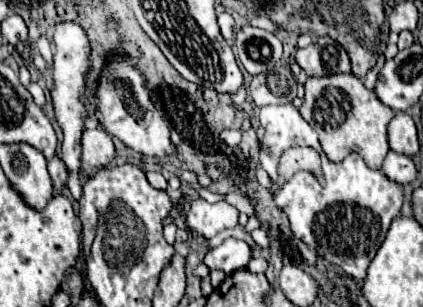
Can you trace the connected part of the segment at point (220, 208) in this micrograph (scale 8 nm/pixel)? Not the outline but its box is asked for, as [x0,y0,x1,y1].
[186,199,238,239]

